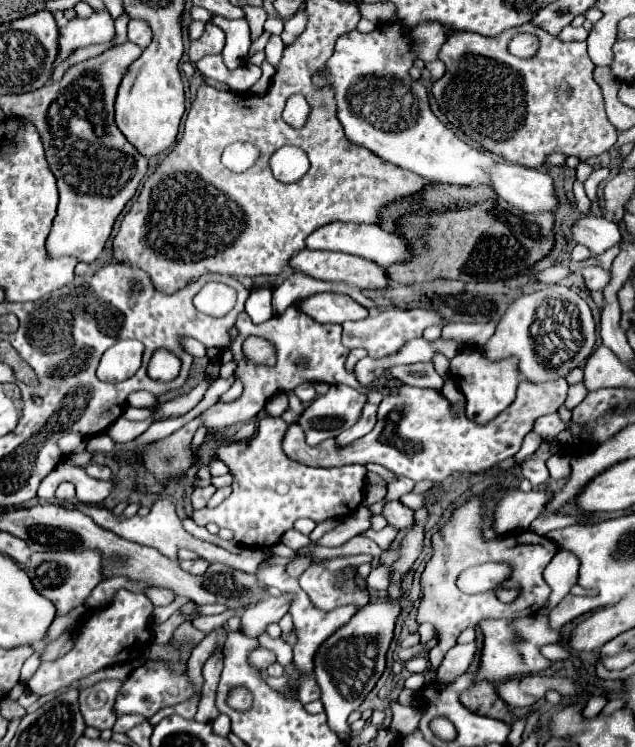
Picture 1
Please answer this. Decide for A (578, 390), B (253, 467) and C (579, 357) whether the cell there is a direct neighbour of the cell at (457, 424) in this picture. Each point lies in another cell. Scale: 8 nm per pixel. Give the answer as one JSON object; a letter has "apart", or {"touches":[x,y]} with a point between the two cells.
{"A":{"touches":[567,394]},"B":{"touches":[311,465]},"C":{"touches":[542,382]}}

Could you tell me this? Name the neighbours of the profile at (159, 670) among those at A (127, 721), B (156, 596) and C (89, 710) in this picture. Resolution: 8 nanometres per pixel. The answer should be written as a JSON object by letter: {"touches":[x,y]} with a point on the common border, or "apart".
{"A":{"touches":[132,713]},"B":"apart","C":{"touches":[113,700]}}

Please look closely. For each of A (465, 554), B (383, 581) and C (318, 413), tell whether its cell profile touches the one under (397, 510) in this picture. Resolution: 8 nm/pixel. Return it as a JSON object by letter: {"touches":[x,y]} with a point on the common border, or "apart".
{"A":"apart","B":"apart","C":"apart"}

